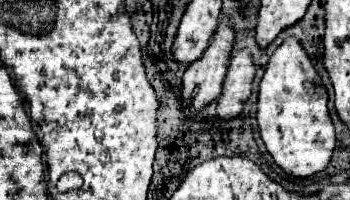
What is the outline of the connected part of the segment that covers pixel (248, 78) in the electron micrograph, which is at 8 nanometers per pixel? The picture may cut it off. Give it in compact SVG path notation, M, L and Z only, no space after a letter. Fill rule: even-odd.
M237 51L237 55L231 59L227 77L223 81L223 91L217 99L217 115L223 121L231 121L241 115L245 101L251 95L255 67L251 61L249 51Z

